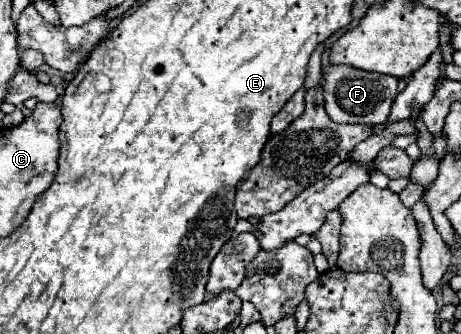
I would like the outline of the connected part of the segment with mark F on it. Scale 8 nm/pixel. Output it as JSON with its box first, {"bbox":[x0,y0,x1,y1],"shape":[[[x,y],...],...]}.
{"bbox":[324,66,398,124],"shape":[[[338,66],[324,74],[326,80],[326,112],[334,122],[350,122],[350,124],[384,124],[386,116],[390,114],[390,104],[398,94],[398,78],[376,74],[376,72],[362,72],[356,68]]]}

